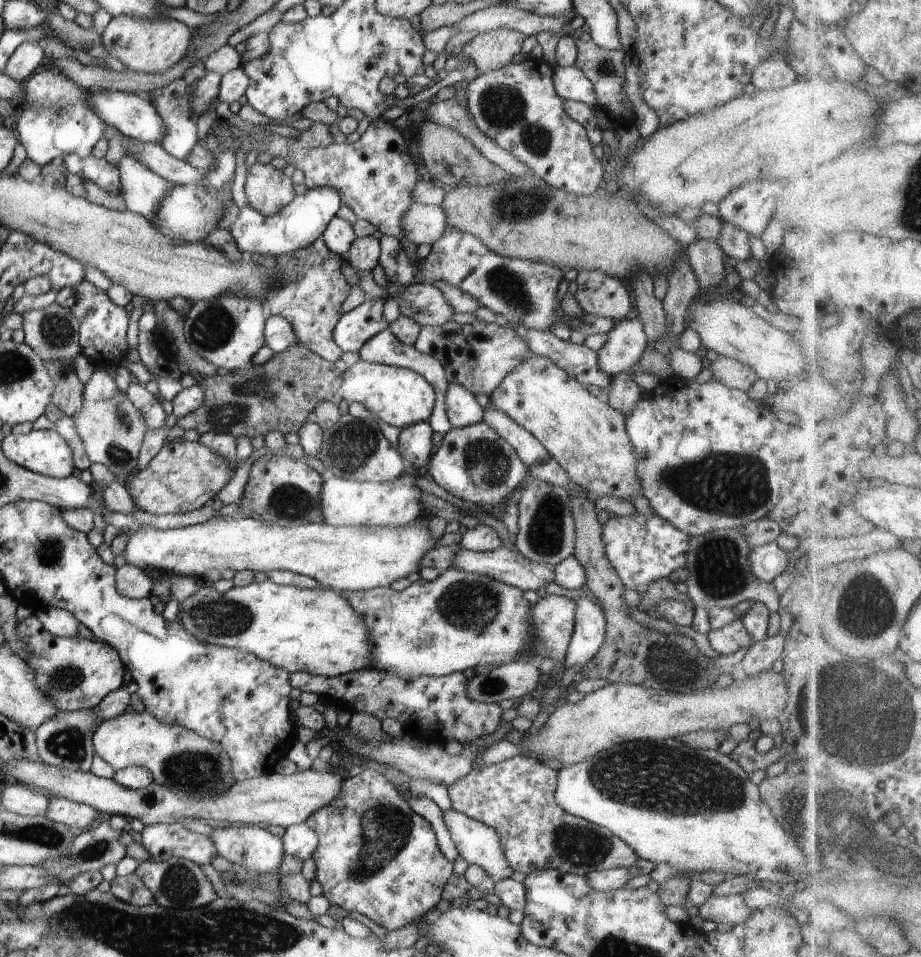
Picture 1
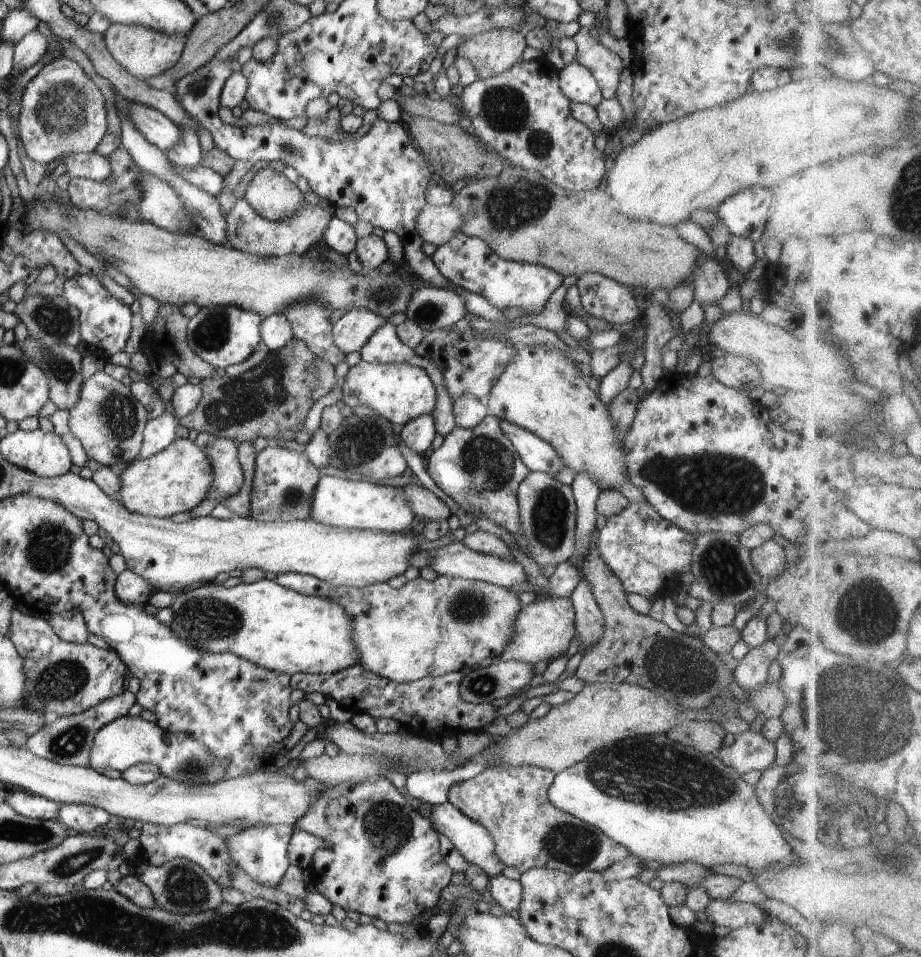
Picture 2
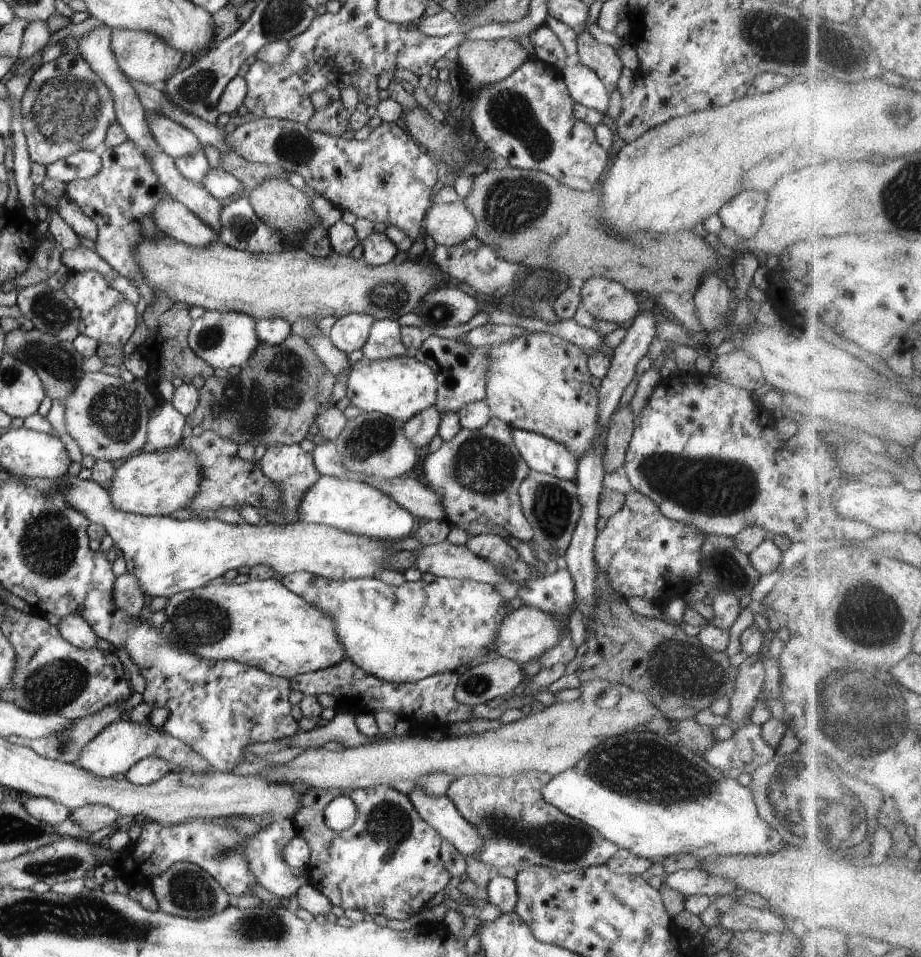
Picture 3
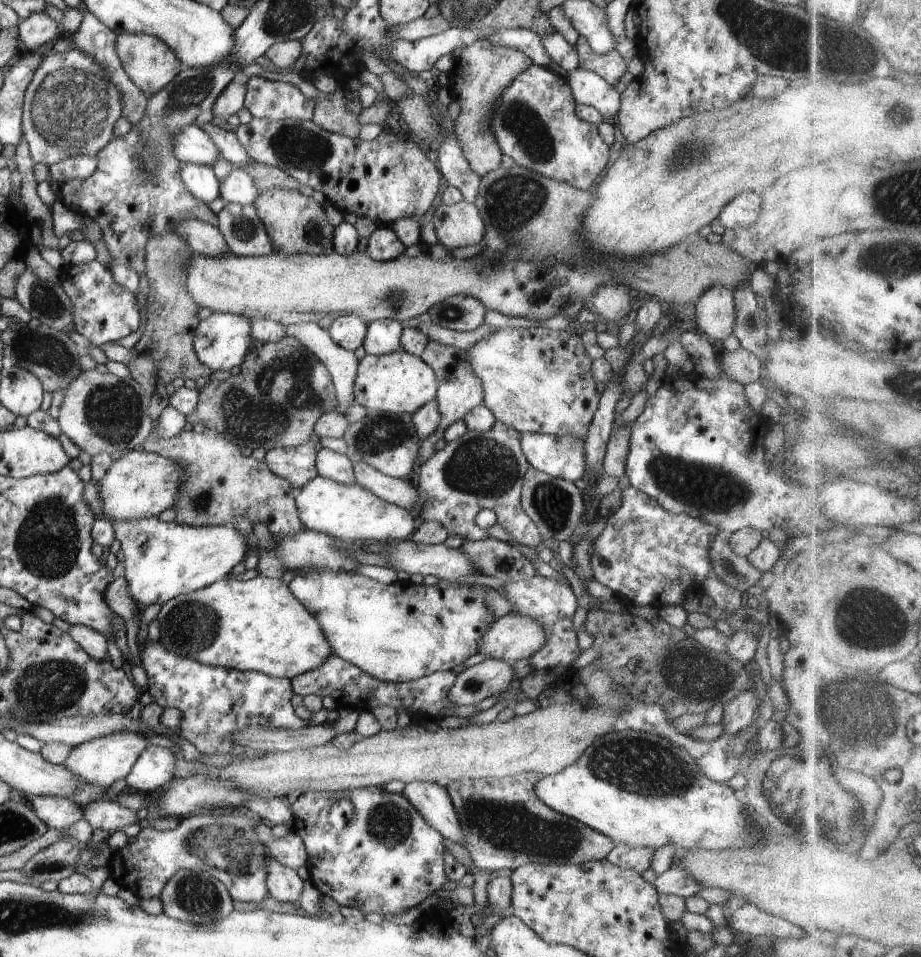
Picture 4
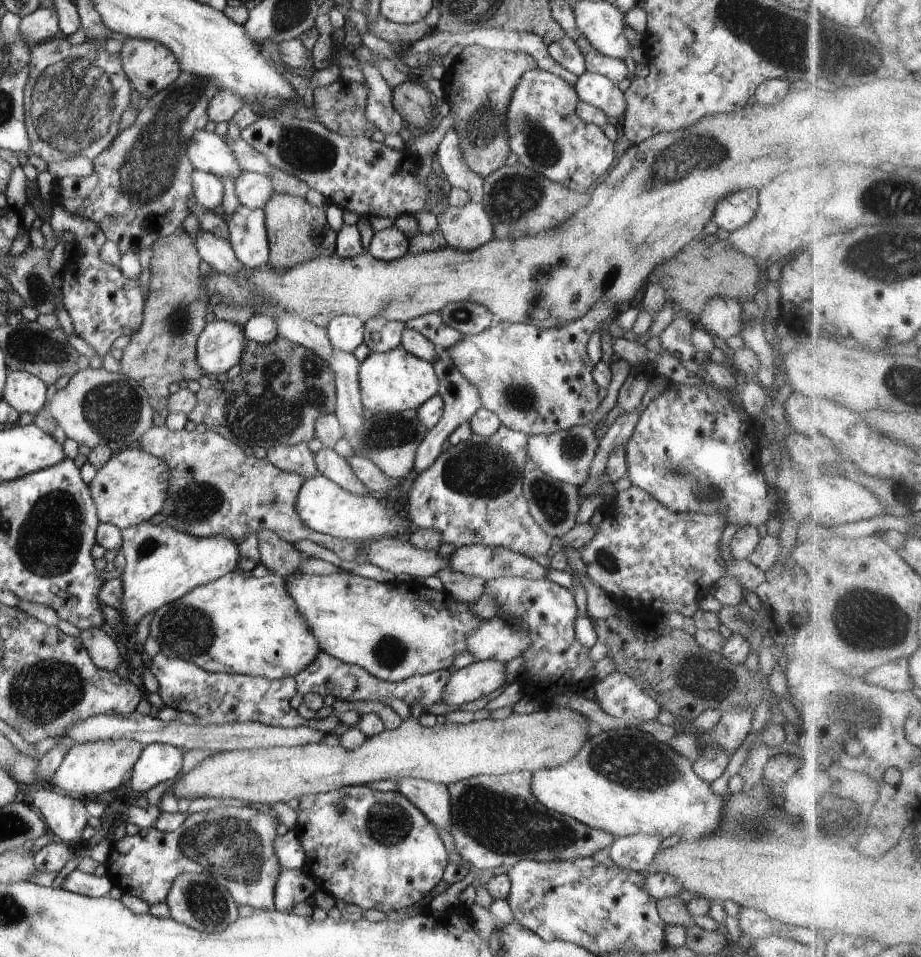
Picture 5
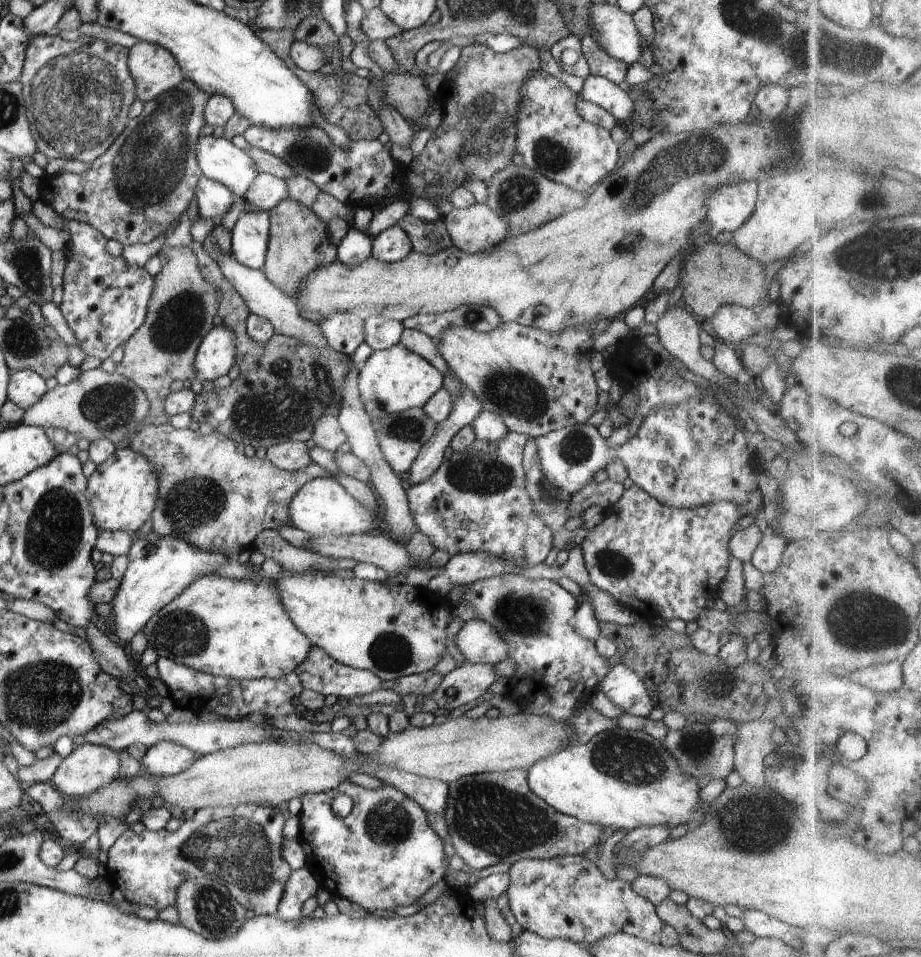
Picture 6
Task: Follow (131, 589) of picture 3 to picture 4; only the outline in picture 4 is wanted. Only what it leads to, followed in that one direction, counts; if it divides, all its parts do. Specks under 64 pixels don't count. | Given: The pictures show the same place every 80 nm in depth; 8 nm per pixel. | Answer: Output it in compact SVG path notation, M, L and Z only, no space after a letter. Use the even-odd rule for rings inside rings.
M123 577L114 578L104 592L104 600L110 610L126 620L128 624L128 640L136 640L139 633L141 610L134 604L130 596L128 582Z

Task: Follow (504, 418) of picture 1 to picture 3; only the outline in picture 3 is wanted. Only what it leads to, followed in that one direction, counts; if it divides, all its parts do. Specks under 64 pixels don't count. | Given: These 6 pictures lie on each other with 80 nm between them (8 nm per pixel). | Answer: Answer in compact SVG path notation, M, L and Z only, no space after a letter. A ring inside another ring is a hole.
M512 429L514 445L531 471L574 481L580 458L564 444L534 432Z

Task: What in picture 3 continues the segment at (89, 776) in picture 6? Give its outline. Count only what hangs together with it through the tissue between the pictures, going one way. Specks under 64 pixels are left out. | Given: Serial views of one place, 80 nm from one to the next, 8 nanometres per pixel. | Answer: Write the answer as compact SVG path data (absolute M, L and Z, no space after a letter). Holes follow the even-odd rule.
M121 718L106 726L98 734L94 736L85 748L82 748L78 762L74 762L74 766L98 776L98 778L114 778L118 774L126 774L130 768L134 767L136 762L147 758L148 756L162 756L162 760L166 758L170 764L170 773L185 774L207 774L210 770L210 764L198 752L190 748L188 744L182 742L178 738L168 735L166 732L158 732L152 726L146 724L138 724L138 722L126 721Z

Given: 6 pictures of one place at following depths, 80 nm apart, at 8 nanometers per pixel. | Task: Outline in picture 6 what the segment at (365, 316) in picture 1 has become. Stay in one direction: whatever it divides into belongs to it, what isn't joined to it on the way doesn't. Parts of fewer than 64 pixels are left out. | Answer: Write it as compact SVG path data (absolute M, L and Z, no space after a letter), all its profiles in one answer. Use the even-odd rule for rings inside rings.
M332 311L319 327L327 346L349 357L365 342L364 321L350 313Z

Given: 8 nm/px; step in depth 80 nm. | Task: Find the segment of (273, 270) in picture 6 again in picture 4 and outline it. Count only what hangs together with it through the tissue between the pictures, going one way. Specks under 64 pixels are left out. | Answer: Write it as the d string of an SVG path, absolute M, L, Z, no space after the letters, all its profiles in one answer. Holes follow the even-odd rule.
M284 188L264 190L262 196L254 200L256 212L270 236L274 253L278 254L330 254L334 252L334 226L327 220L325 210L313 197L302 192Z

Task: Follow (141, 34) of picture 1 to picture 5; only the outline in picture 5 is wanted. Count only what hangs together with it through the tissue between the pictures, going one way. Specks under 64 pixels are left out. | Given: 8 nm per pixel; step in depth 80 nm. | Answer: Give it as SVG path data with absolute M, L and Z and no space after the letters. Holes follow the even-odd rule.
M132 39L119 45L122 68L138 96L147 100L170 87L181 74L178 60L168 48L154 40Z

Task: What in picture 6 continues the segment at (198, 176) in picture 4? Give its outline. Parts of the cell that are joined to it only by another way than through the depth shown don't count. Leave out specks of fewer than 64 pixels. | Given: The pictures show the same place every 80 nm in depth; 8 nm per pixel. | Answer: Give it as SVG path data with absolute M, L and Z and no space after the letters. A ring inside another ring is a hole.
M202 175L195 188L196 202L198 203L199 216L215 218L216 222L233 205L231 190L221 182L212 180Z

